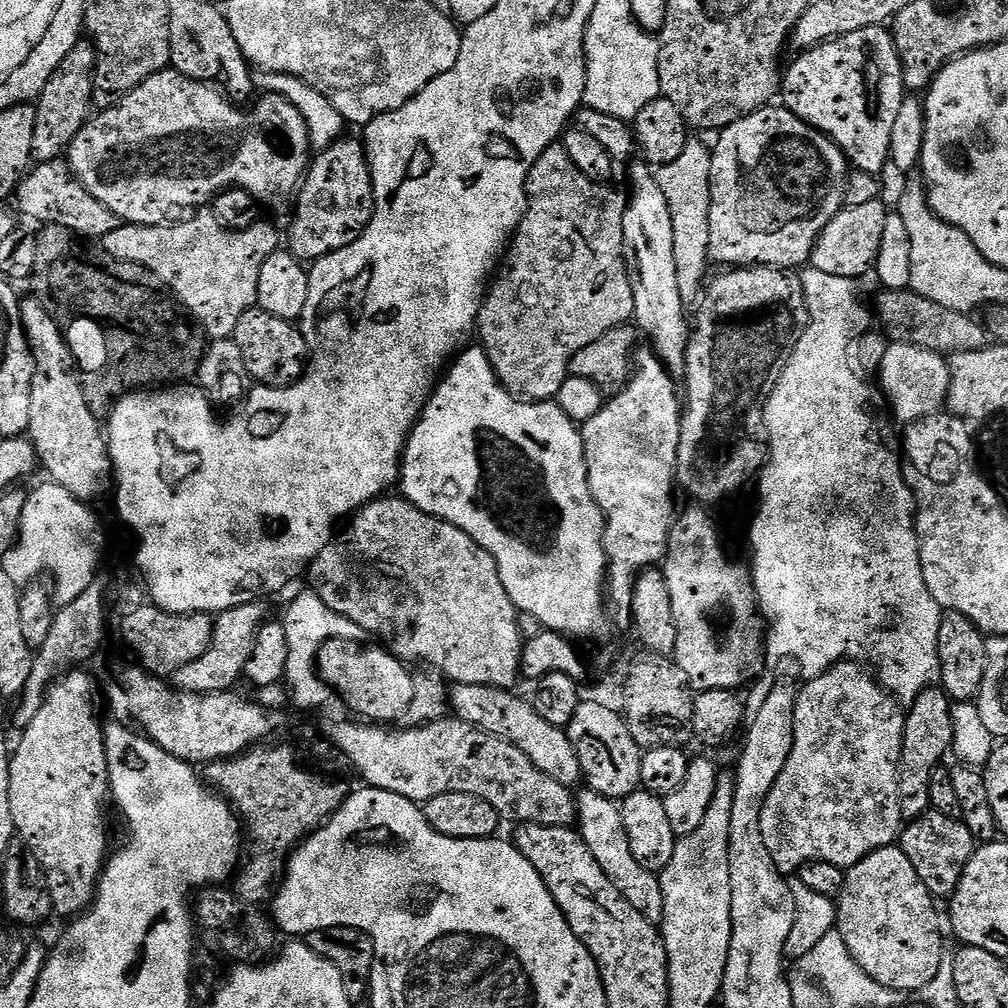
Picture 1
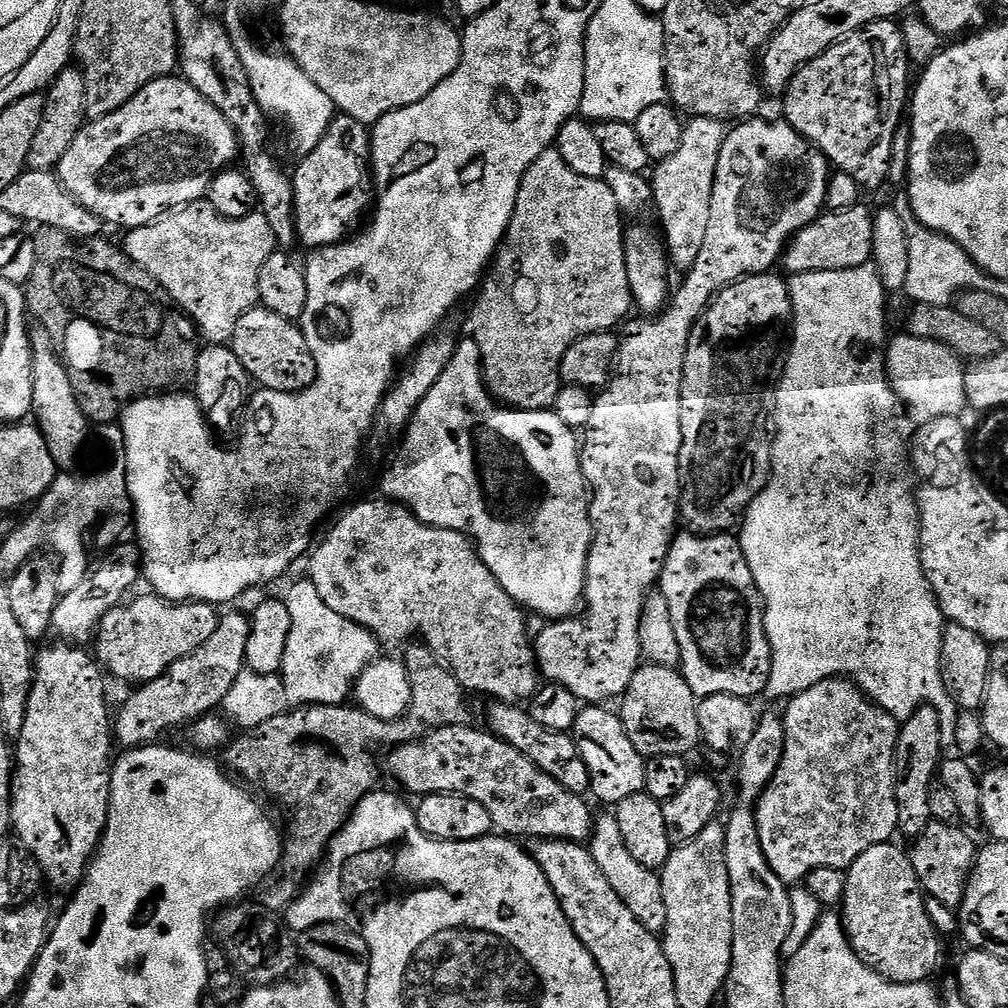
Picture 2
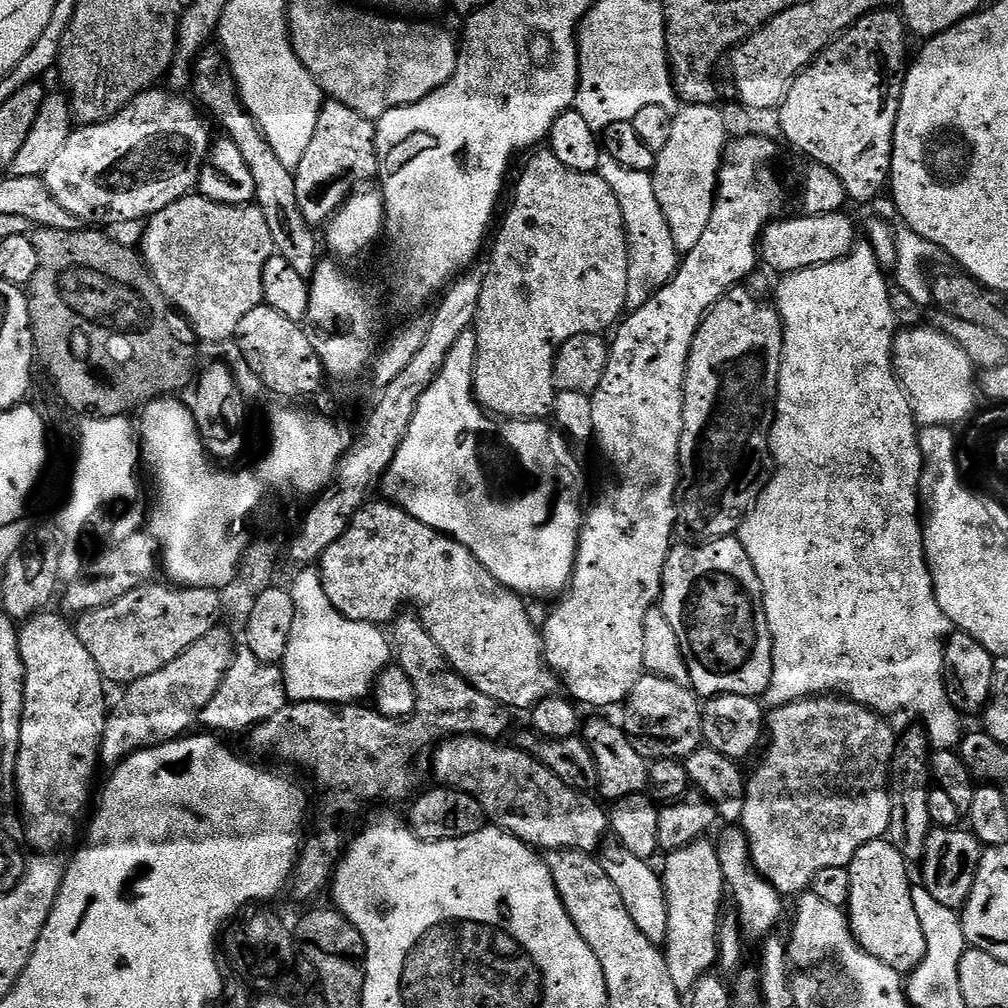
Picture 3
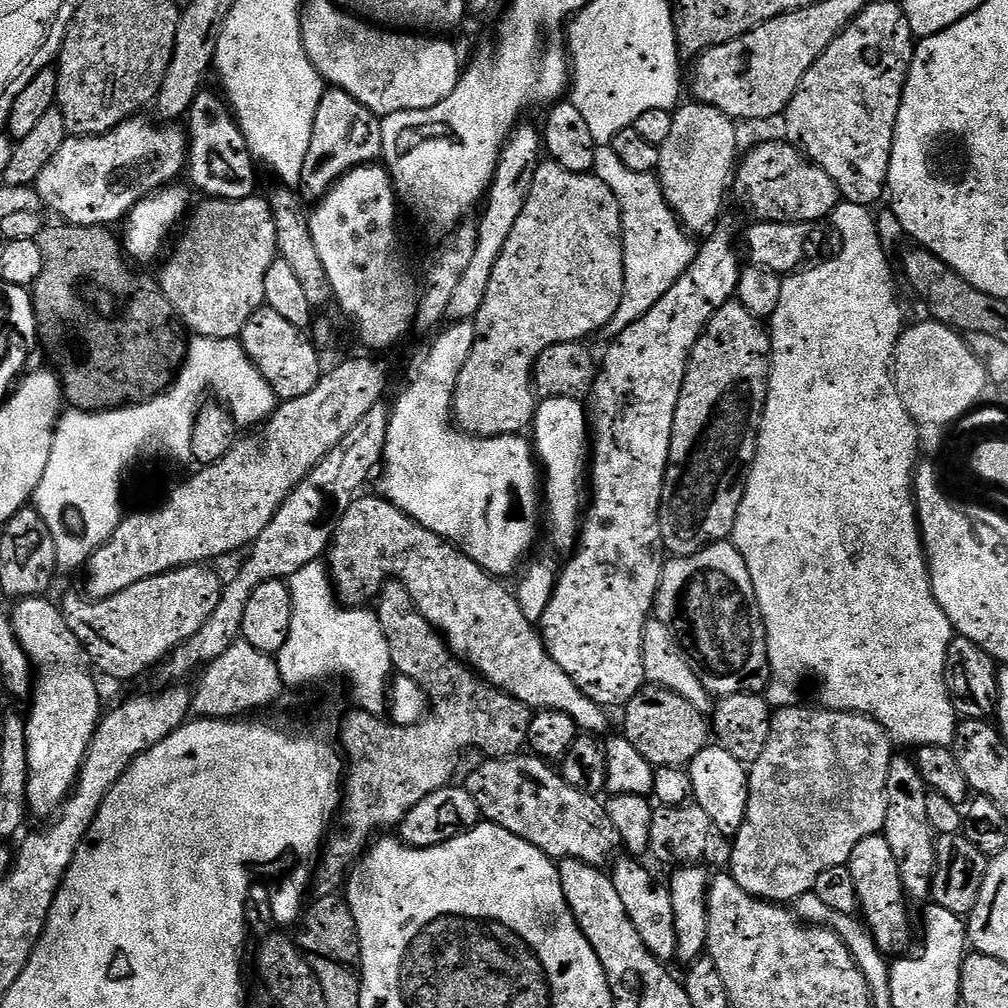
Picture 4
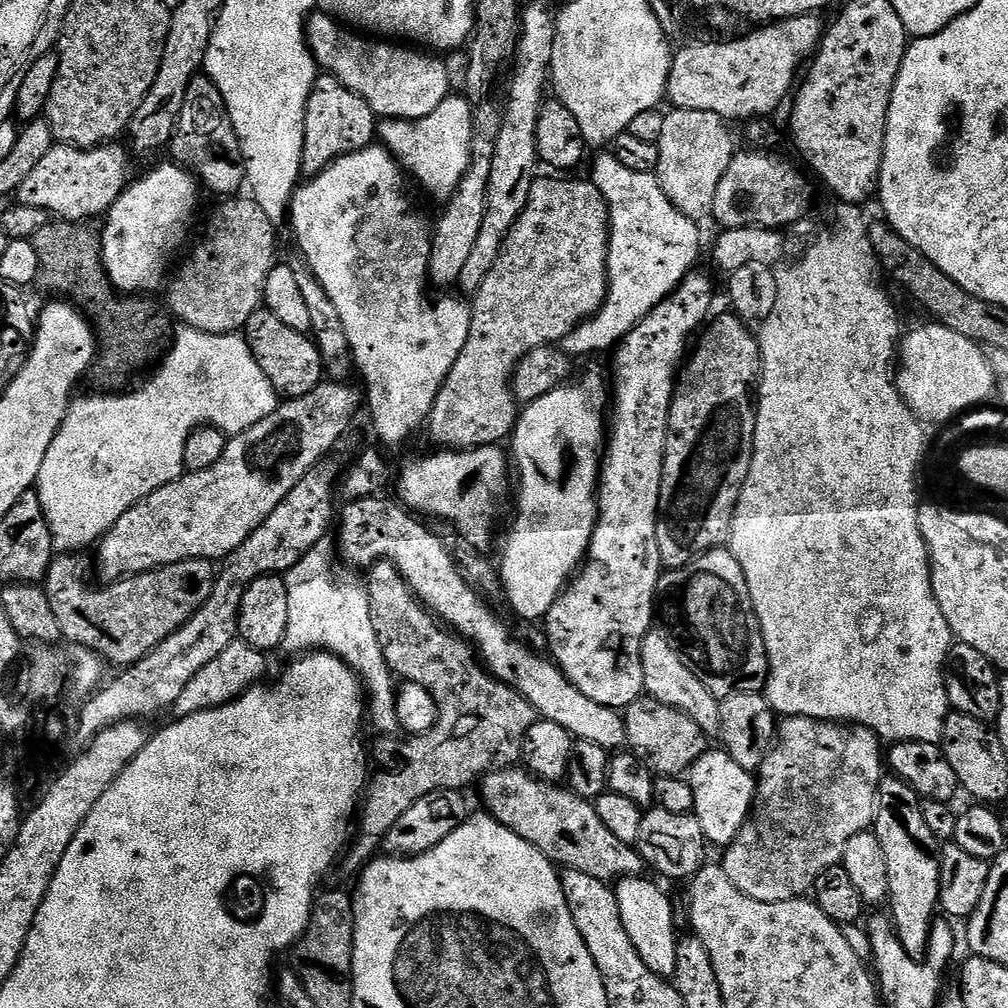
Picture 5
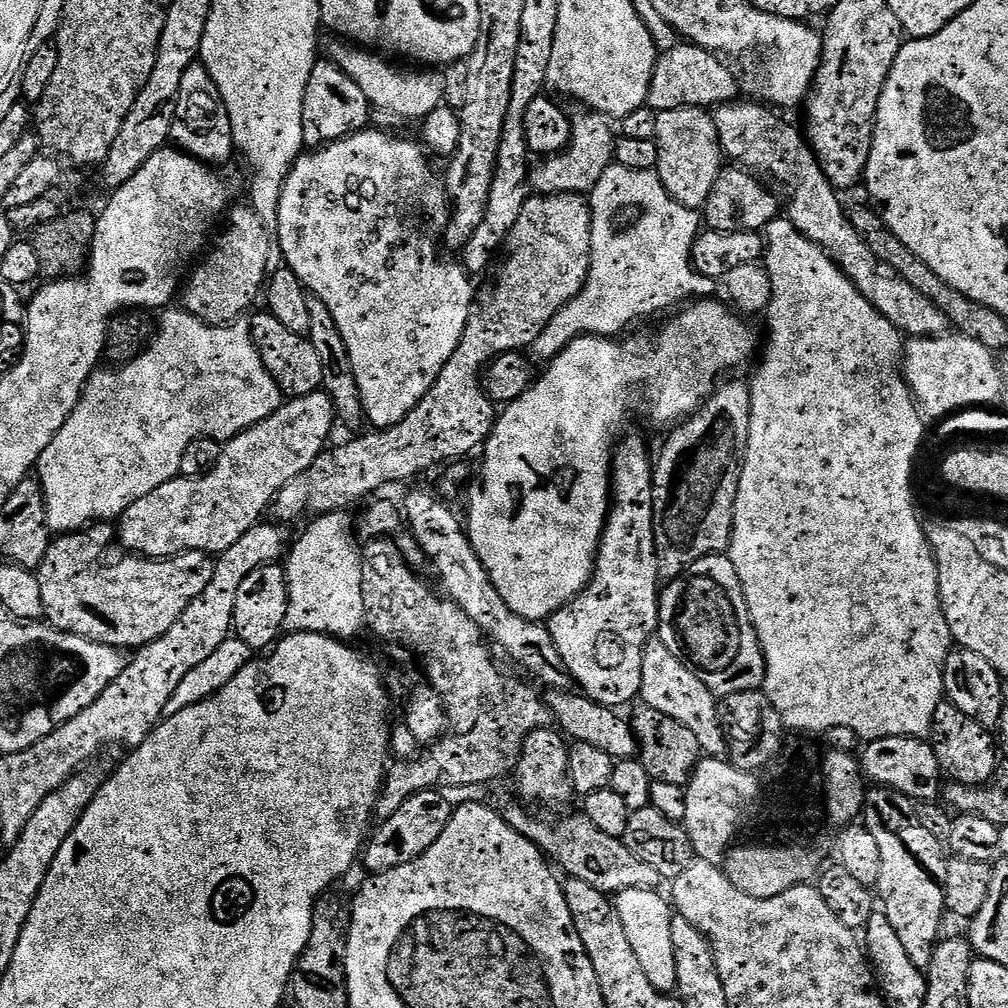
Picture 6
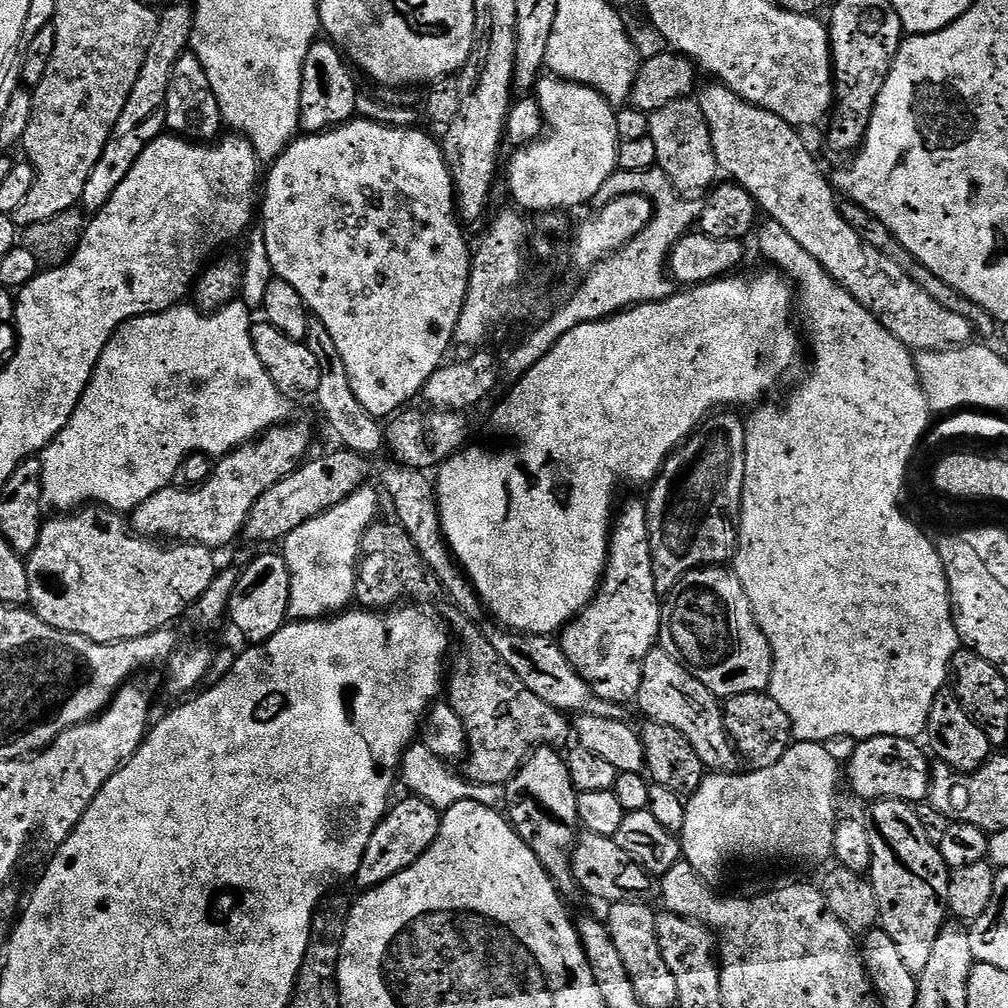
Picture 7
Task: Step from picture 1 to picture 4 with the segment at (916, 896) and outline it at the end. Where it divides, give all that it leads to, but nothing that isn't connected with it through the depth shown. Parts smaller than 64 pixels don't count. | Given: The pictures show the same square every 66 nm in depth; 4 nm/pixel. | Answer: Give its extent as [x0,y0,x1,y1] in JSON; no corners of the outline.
[847,834,912,954]

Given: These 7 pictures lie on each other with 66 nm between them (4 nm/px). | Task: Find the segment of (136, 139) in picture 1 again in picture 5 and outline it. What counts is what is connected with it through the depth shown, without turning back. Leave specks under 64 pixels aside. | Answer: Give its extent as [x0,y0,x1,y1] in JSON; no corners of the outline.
[18,142,133,222]

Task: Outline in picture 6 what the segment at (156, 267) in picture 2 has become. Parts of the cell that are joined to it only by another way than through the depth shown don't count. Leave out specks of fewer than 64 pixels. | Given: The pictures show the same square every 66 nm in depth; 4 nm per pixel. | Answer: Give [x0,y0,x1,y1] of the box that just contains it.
[182,206,274,326]

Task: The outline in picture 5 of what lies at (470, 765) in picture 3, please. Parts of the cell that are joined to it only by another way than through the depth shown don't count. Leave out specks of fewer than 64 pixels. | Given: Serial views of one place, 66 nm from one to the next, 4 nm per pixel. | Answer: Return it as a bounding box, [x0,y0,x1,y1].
[479,766,646,882]

